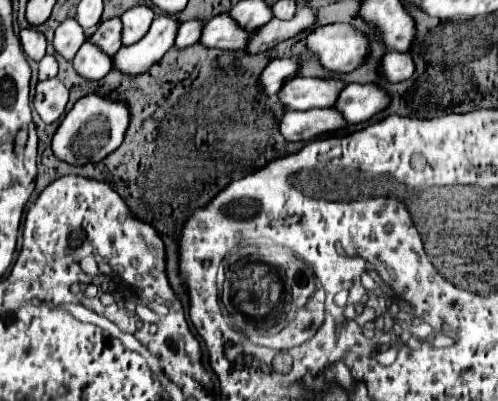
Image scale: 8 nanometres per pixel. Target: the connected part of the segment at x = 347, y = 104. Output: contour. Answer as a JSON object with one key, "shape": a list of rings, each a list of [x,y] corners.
{"shape":[[[347,84],[335,108],[343,110],[343,116],[351,124],[357,124],[383,112],[389,104],[391,96],[379,84]]]}

